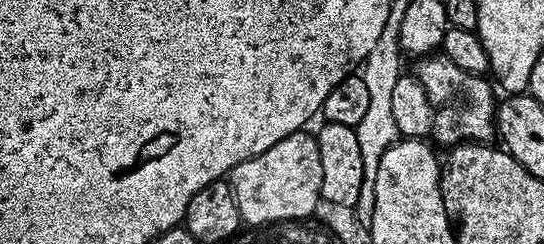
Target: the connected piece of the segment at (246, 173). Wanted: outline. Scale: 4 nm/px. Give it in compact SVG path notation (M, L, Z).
M301 129L296 131L290 137L286 137L282 141L278 141L278 145L270 145L270 149L266 149L266 153L258 153L258 157L250 157L250 161L242 161L242 165L238 165L230 173L230 182L232 192L234 193L234 201L238 201L238 209L240 215L251 219L253 222L261 219L280 219L281 217L300 217L307 220L309 215L316 211L316 206L321 206L320 190L322 189L322 157L318 157L318 145L316 144L315 134L309 133L307 130Z

